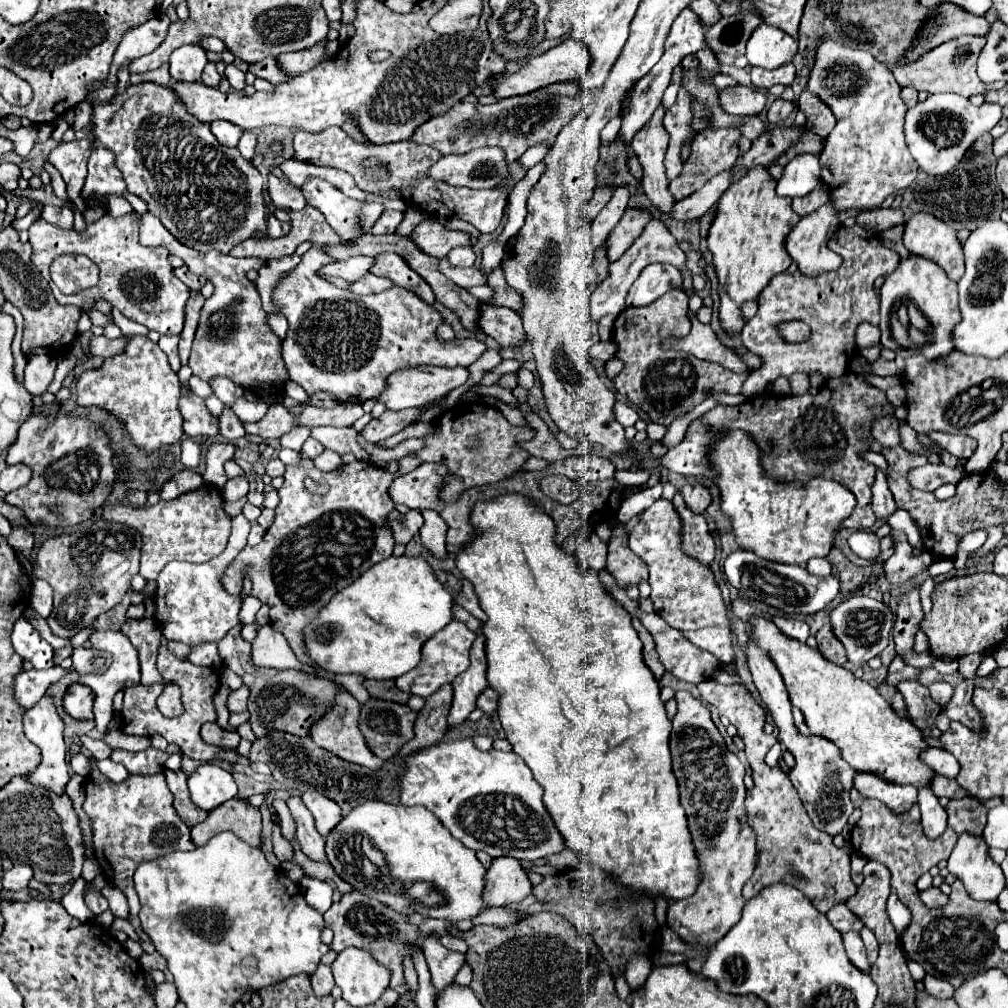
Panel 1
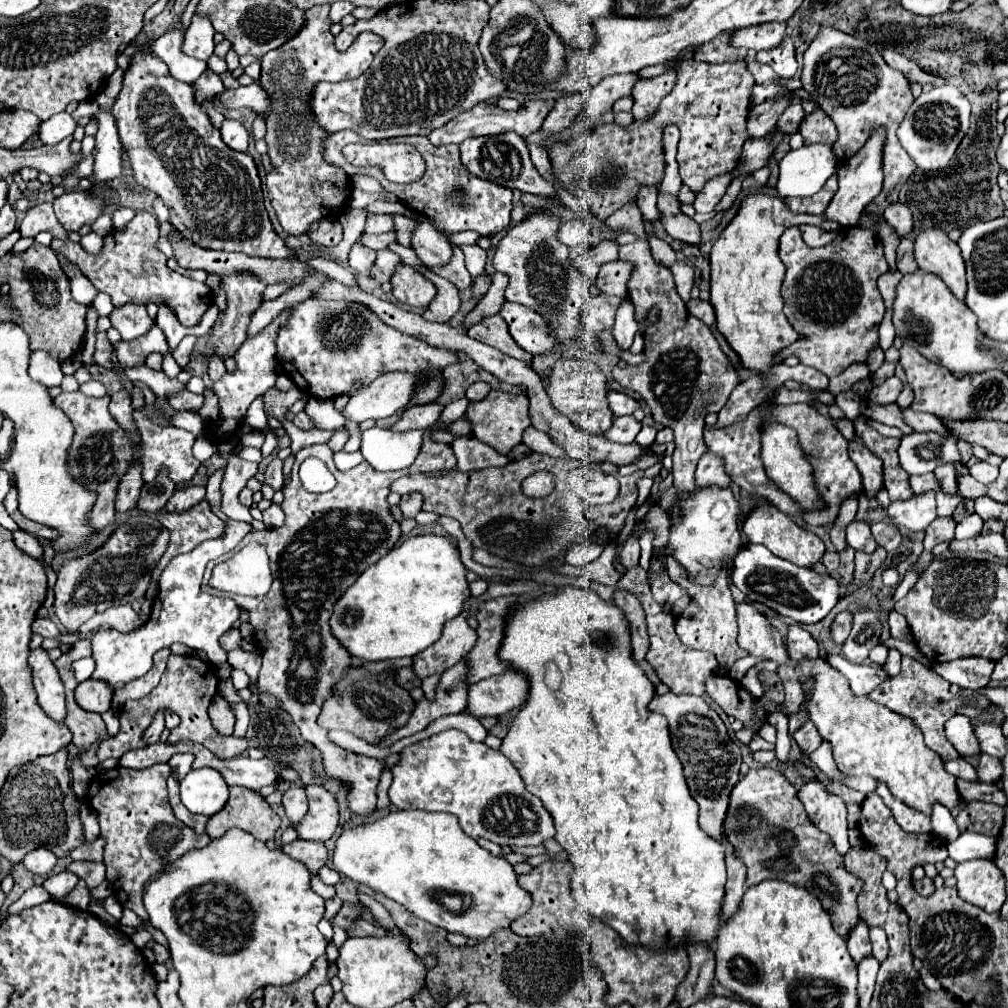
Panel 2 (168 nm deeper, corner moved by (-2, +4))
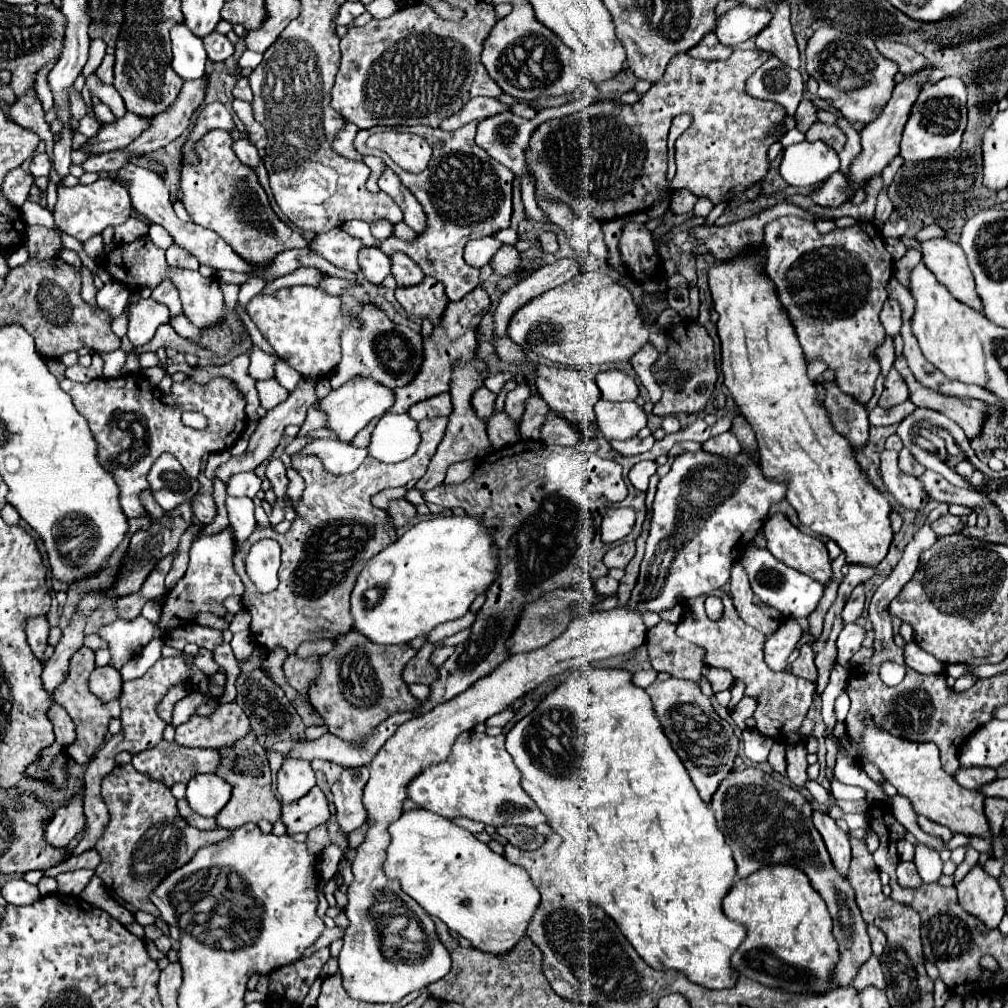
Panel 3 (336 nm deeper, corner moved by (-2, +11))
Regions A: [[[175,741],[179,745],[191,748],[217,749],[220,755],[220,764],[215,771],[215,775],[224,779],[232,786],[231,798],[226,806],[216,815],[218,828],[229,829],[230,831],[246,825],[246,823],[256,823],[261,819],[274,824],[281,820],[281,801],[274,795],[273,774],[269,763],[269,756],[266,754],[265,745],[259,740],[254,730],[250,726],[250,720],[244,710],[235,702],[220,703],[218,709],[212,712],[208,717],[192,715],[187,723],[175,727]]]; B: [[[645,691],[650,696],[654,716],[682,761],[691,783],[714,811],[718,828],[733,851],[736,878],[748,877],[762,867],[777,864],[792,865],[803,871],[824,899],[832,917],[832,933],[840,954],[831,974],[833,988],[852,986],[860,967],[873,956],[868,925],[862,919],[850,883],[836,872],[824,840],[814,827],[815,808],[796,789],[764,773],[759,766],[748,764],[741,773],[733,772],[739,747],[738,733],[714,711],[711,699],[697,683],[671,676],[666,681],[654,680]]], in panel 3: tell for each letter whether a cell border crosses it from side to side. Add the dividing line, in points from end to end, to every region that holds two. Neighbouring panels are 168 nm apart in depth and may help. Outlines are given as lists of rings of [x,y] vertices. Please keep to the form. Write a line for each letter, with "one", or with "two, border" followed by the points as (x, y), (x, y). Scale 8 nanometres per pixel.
A: two, border (252, 729), (229, 746), (224, 746), (217, 750)
B: two, border (732, 772), (717, 785), (717, 788), (710, 795), (709, 802)

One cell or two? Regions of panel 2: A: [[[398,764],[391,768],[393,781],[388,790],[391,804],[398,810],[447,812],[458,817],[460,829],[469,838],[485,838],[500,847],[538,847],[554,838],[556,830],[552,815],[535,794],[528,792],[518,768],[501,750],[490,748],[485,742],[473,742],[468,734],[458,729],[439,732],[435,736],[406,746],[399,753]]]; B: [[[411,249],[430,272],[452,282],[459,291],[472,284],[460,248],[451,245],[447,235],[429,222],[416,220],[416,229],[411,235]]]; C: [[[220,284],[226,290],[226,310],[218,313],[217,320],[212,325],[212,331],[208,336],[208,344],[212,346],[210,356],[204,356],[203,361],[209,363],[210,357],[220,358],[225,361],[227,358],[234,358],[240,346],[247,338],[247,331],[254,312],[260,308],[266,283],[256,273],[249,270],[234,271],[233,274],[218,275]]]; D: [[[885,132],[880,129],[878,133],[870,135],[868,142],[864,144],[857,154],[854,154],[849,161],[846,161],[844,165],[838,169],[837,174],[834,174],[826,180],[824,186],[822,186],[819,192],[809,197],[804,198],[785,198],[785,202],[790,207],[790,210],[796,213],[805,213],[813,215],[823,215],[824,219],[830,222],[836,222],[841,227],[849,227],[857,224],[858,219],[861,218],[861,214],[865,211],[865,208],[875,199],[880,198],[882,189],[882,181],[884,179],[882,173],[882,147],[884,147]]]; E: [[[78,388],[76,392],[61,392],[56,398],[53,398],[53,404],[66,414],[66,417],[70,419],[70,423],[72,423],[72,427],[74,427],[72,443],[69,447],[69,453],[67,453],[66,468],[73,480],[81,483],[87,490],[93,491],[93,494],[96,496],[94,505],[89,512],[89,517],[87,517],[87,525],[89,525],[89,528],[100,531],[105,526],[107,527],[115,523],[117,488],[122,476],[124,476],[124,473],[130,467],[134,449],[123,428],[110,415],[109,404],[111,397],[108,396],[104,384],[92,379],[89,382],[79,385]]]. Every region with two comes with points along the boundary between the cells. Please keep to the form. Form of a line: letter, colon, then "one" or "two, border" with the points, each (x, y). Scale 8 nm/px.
A: one
B: two, border (453, 245), (452, 256), (445, 265), (430, 266), (428, 268)
C: one
D: two, border (837, 174), (838, 188), (829, 204), (823, 210), (823, 214)
E: two, border (78, 391), (94, 397), (107, 395)

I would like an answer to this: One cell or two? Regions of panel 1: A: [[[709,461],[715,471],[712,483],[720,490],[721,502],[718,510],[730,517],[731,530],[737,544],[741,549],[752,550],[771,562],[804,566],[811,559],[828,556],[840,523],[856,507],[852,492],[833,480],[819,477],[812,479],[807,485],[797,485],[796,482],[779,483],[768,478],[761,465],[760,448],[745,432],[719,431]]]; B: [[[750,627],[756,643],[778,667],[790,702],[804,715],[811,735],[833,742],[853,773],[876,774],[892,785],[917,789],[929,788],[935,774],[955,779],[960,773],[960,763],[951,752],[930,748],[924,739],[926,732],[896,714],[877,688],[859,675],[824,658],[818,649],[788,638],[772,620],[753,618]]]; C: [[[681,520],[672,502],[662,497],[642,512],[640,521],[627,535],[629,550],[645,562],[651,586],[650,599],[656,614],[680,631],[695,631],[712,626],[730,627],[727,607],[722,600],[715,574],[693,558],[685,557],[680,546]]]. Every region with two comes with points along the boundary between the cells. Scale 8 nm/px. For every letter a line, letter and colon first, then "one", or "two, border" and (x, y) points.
A: one
B: two, border (929, 747), (919, 757), (935, 773)
C: one

